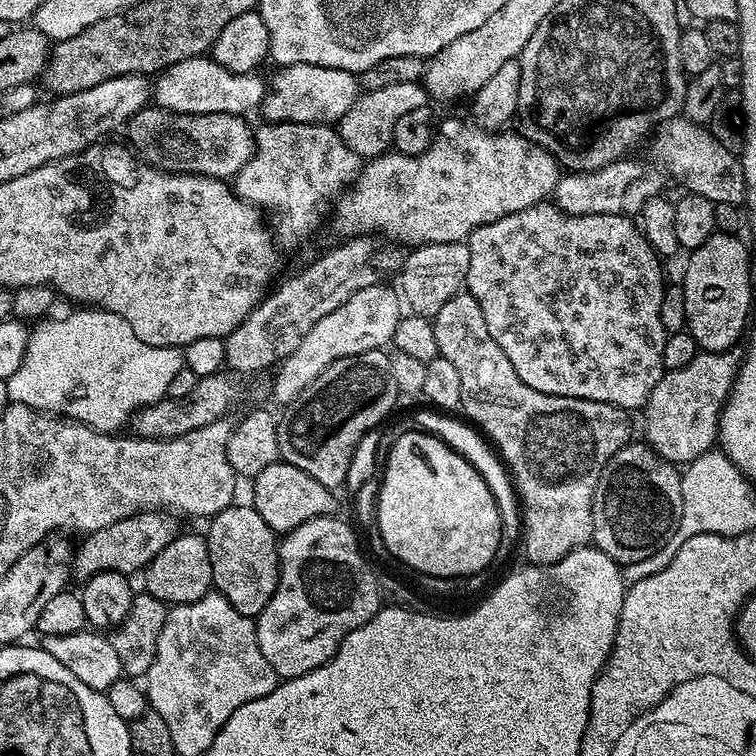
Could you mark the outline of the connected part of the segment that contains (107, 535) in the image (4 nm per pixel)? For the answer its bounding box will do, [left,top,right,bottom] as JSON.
[72,510,178,581]

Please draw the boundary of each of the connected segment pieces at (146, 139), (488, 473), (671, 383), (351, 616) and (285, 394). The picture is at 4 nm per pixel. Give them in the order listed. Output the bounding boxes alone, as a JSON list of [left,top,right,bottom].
[[126,106,256,178],[413,409,522,562],[642,352,739,464],[255,514,382,680],[272,282,402,406]]

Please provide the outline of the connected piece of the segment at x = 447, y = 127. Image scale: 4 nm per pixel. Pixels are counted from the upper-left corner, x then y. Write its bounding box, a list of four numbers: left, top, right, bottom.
[332,120,562,246]

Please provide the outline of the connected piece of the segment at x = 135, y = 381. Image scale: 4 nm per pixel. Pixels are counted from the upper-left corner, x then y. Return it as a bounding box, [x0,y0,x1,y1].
[8,307,185,434]

